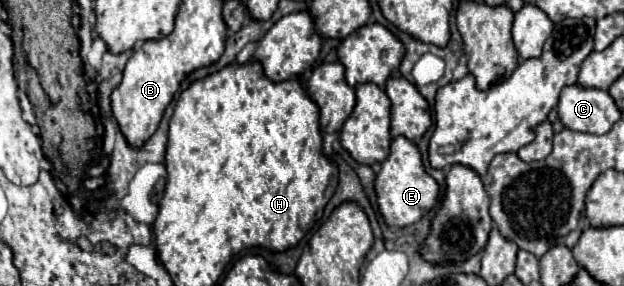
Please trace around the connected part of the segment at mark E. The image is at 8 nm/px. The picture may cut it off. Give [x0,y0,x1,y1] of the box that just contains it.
[374,136,438,228]

